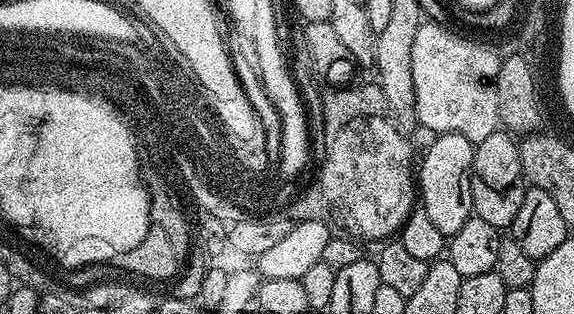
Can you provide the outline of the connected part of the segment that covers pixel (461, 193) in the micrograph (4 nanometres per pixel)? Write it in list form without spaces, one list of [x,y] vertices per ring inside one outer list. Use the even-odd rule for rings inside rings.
[[[436,135],[429,145],[424,160],[418,163],[418,195],[426,213],[430,213],[430,221],[434,221],[437,229],[442,229],[446,237],[458,233],[462,225],[474,214],[472,209],[472,194],[470,193],[470,171],[472,170],[472,153],[474,144],[461,135]]]

